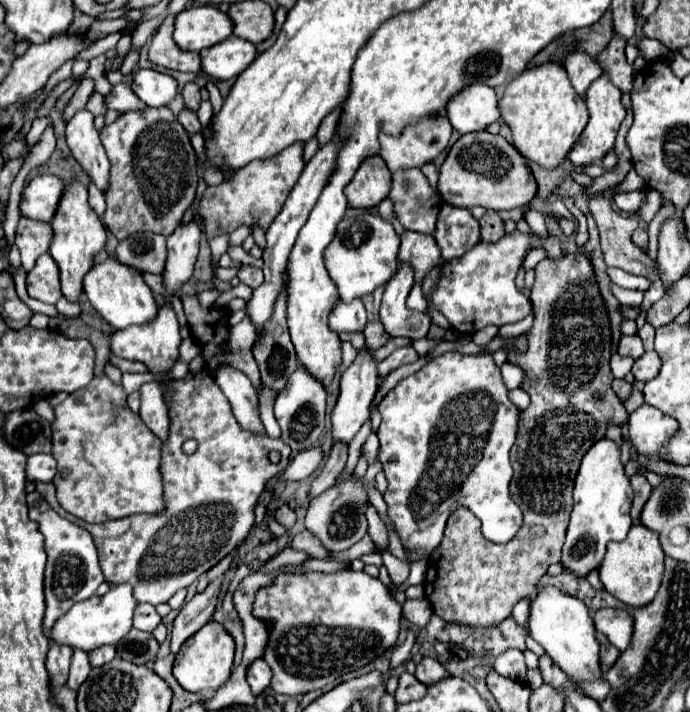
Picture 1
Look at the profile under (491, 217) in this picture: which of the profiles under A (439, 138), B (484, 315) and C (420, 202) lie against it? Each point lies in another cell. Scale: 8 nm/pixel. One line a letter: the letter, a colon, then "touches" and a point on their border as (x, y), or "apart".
A: apart
B: touches (493, 242)
C: apart

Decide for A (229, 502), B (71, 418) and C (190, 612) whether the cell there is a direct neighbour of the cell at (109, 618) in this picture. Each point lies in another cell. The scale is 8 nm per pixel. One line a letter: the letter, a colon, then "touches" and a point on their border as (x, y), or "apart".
A: touches (131, 589)
B: apart
C: apart

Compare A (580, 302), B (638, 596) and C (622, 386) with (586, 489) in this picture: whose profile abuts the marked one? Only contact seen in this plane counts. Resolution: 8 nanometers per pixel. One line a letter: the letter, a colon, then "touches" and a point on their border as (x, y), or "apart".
A: touches (572, 495)
B: touches (613, 540)
C: apart

